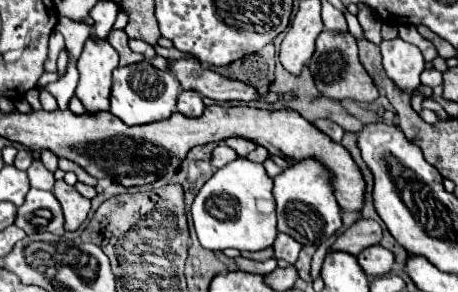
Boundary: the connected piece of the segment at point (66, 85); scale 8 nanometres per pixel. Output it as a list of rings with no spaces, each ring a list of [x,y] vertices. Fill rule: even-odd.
[[[68,54],[68,65],[66,74],[58,81],[50,83],[44,87],[38,87],[41,90],[47,90],[59,102],[59,110],[67,110],[69,100],[75,95],[75,89],[79,80],[79,73],[76,67],[76,60],[72,60]]]

